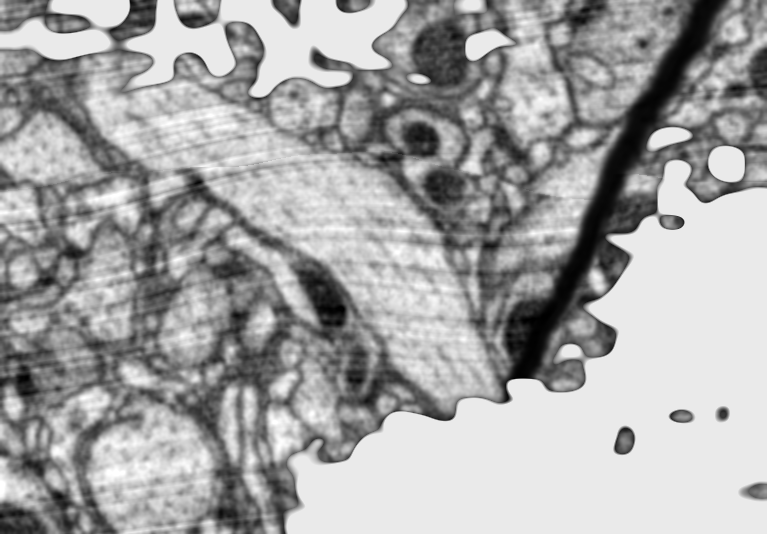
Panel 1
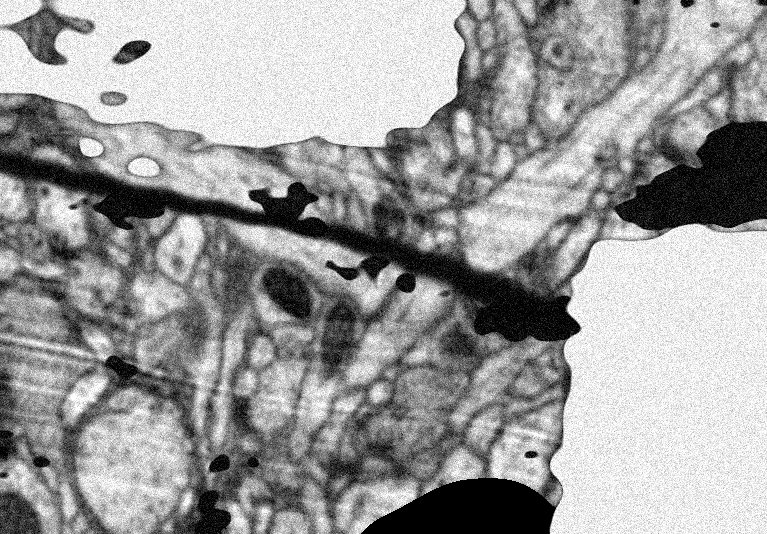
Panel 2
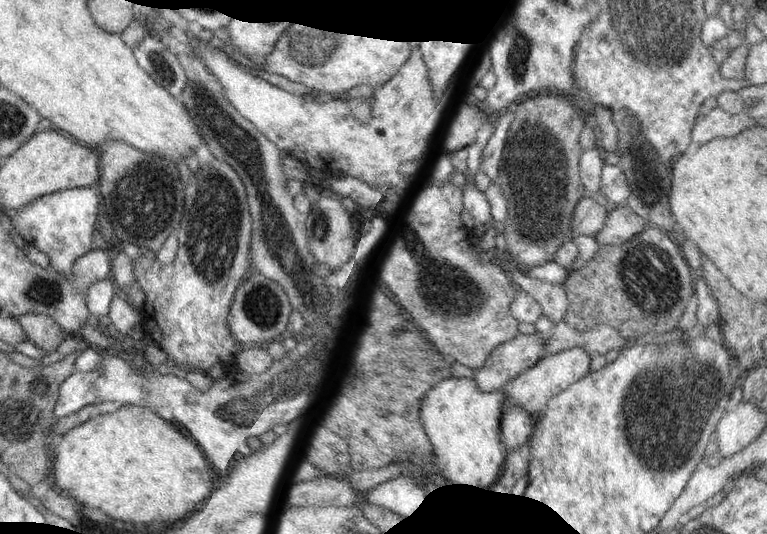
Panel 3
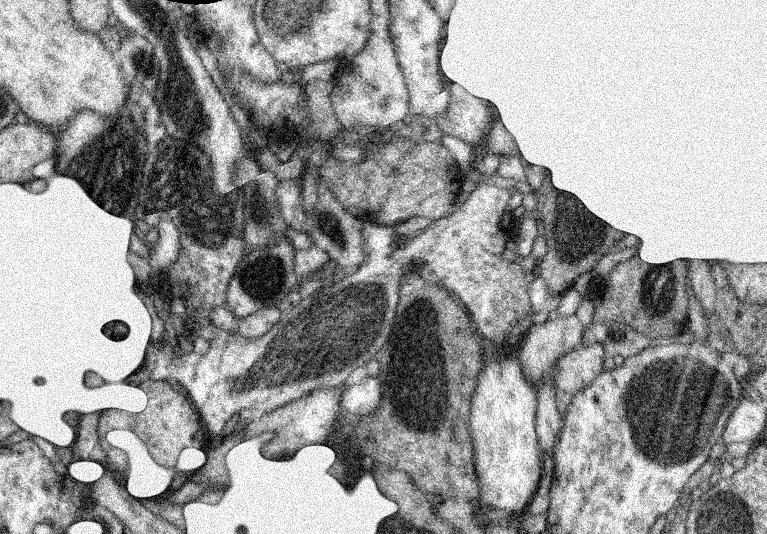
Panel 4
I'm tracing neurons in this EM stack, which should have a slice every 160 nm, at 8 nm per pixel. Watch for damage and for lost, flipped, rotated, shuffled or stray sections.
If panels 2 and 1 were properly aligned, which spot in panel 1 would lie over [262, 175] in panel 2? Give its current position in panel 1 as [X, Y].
[251, 132]

